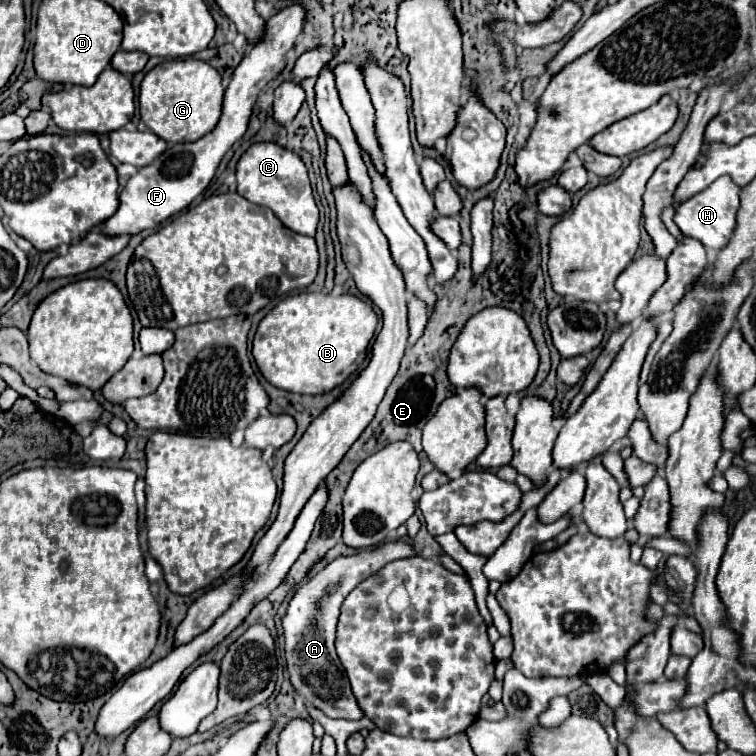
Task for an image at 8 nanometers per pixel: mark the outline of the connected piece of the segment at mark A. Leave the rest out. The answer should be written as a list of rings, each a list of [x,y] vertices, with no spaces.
[[[387,542],[377,548],[359,550],[351,556],[341,556],[327,564],[317,576],[313,576],[305,586],[301,586],[289,602],[287,614],[283,616],[285,630],[285,656],[289,666],[291,684],[297,692],[305,694],[307,702],[323,710],[329,718],[361,720],[365,714],[351,692],[345,668],[341,666],[335,652],[335,626],[339,618],[339,608],[347,594],[369,574],[375,574],[385,564],[397,558],[409,558],[413,548],[405,542]]]

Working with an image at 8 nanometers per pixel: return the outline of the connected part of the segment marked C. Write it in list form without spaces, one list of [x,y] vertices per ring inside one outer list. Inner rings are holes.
[[[255,142],[239,158],[235,176],[237,176],[237,194],[247,198],[249,202],[271,208],[273,214],[281,218],[281,222],[289,230],[305,236],[315,236],[319,210],[311,194],[307,168],[293,150],[287,150],[275,142]]]

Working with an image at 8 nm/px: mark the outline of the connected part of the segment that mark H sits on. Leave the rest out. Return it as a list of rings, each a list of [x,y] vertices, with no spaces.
[[[717,178],[701,194],[695,194],[685,204],[681,204],[675,212],[673,222],[679,226],[679,230],[687,238],[697,238],[709,250],[721,250],[733,236],[735,216],[739,210],[739,190],[741,188],[737,184],[733,184],[731,178]]]

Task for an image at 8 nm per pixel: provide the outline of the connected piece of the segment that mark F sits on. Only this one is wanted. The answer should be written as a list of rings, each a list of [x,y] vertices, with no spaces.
[[[295,2],[295,4],[279,10],[279,14],[275,14],[273,18],[267,20],[265,38],[257,46],[253,46],[249,56],[243,58],[241,64],[235,68],[233,80],[225,90],[223,112],[221,112],[217,126],[195,142],[169,146],[149,166],[139,168],[139,172],[135,176],[131,176],[129,182],[125,184],[125,188],[119,192],[117,212],[109,220],[99,224],[101,234],[121,236],[121,234],[139,234],[143,230],[157,228],[161,222],[165,222],[173,214],[187,208],[207,188],[223,154],[231,148],[231,144],[237,138],[241,138],[245,134],[249,116],[257,102],[257,96],[285,68],[285,56],[295,46],[295,38],[303,30],[305,14],[307,14],[307,10],[303,8],[303,4]]]

